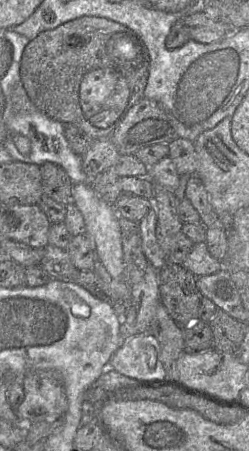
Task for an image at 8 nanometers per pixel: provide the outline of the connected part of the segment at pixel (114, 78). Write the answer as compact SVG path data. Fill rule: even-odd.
M83 16L55 29L43 31L24 49L20 78L35 106L48 117L82 129L94 141L108 138L128 110L144 98L150 56L138 35L128 27L104 17Z

